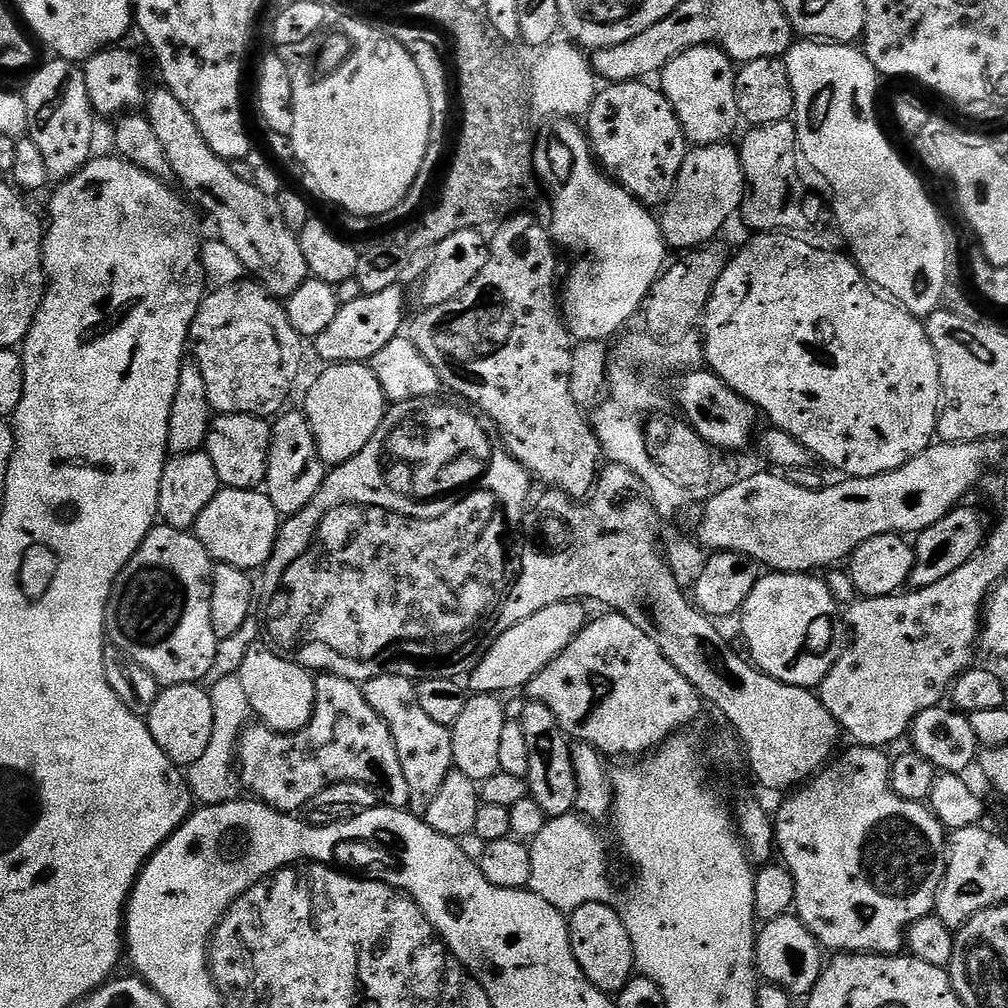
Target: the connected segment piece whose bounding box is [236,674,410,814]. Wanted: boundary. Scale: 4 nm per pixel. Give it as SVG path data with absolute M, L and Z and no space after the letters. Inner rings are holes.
M316 676L314 715L302 730L275 732L273 728L263 726L245 728L240 736L240 746L236 749L236 759L241 785L249 788L255 799L279 812L296 814L301 811L299 808L307 809L315 796L338 782L358 782L370 786L376 791L377 801L386 808L404 810L410 802L410 786L402 774L402 762L398 762L398 750L394 747L394 738L390 738L386 722L382 722L382 718L374 714L370 702L366 702L363 687L357 681L341 676Z

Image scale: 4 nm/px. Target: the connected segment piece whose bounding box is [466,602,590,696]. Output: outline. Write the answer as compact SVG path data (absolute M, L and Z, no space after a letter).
M561 602L554 606L546 606L546 610L538 610L538 614L530 614L530 618L522 618L518 626L510 626L506 634L502 634L484 652L484 656L471 669L472 677L466 680L467 687L473 693L485 696L505 694L504 692L516 692L527 689L531 680L574 638L588 623L589 613L584 613L585 605L580 602Z

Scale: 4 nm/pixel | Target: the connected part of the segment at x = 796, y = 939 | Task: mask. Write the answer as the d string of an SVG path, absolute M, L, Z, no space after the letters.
M789 914L767 921L756 933L756 972L761 981L782 986L794 998L807 997L814 990L820 973L824 971L825 957L820 957L822 946L810 934L800 917Z

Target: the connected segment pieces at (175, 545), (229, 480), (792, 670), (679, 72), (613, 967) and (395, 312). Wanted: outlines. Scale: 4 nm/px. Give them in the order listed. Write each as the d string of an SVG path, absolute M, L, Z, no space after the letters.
M154 526L146 534L142 546L126 562L112 583L108 599L106 636L111 647L122 650L134 662L146 666L162 686L195 684L214 666L217 638L210 618L212 605L212 569L214 561L202 542L191 531L182 528Z
M226 414L217 415L209 426L206 451L223 487L259 489L266 478L271 445L272 424L265 417Z
M772 572L771 574L761 575L760 581L754 586L754 590L750 590L750 598L746 598L742 611L739 613L738 621L740 620L740 628L744 631L744 640L748 643L747 655L750 657L751 663L755 664L761 672L774 677L778 682L789 684L790 686L798 686L809 690L819 689L820 684L826 678L826 674L830 674L830 670L836 664L836 659L839 658L841 652L846 647L846 636L840 633L840 624L842 628L842 620L836 615L842 612L841 605L836 603L836 599L830 594L827 583L819 575L805 574L803 572Z
M712 44L694 46L678 54L658 73L658 87L670 106L674 106L674 114L678 114L689 145L723 144L731 137L728 135L736 124L741 123L736 101L736 74L734 61Z
M590 902L586 906L578 906L578 910L567 917L570 946L578 966L582 966L582 974L586 974L597 990L609 994L620 992L626 982L632 979L637 953L630 942L630 934L626 934L626 926L619 911L612 907L611 903Z
M400 284L389 286L387 290L382 290L382 294L362 295L354 298L354 302L346 302L341 304L338 314L334 316L334 322L330 322L330 326L326 326L326 330L322 330L322 334L314 337L316 344L316 352L325 361L325 365L334 364L359 364L361 362L371 361L374 354L378 354L378 350L382 350L382 346L386 346L386 342L390 342L396 336L401 335L403 326L406 324L406 316L404 320L404 292Z

